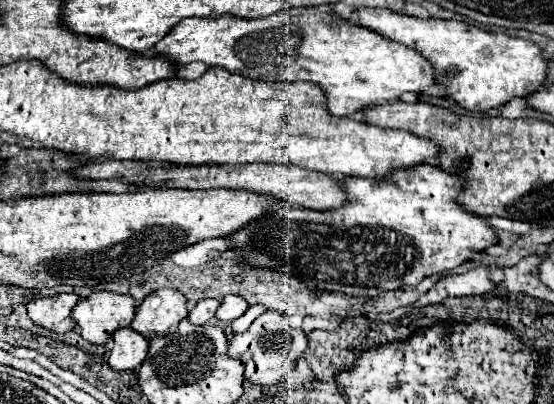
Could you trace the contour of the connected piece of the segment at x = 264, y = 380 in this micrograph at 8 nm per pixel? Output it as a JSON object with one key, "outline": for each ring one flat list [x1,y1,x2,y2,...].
{"outline":[[266,310,262,316,258,316,252,322,252,326,244,334,236,334,230,340,228,354,232,358,246,354,248,360,244,362,244,378,250,380,252,384,270,386,270,384,280,382,290,370,294,370,298,358,302,358,306,354,306,350,308,350,306,334,302,330,292,328,280,312]]}

